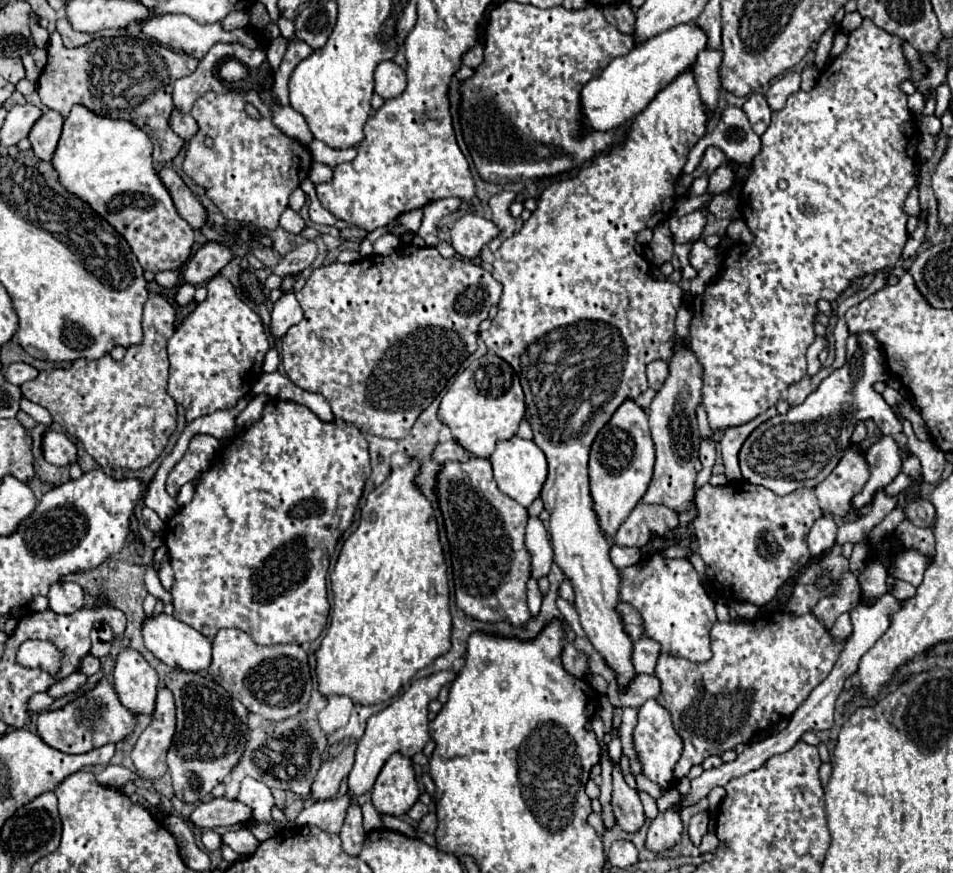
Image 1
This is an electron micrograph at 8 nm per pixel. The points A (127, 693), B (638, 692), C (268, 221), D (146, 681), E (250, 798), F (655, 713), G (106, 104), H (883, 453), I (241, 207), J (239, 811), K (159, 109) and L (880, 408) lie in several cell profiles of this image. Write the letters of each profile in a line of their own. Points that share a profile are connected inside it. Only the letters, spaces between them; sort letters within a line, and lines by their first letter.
A D
B
C I
E
F
G K
H
J
L

